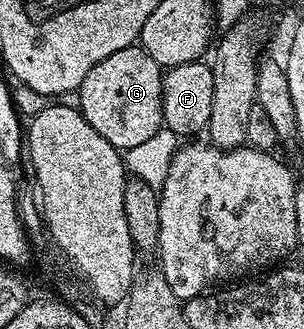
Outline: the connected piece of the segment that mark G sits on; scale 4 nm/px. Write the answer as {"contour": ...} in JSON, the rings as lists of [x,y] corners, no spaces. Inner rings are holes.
{"contour":[[[141,44],[129,45],[124,47],[124,51],[116,51],[116,55],[108,55],[108,59],[96,63],[96,67],[92,67],[92,71],[88,71],[88,75],[84,75],[84,83],[80,83],[80,87],[76,90],[77,108],[82,110],[84,119],[88,119],[91,127],[100,131],[100,135],[104,135],[104,139],[108,139],[108,143],[112,143],[112,147],[116,147],[120,151],[127,151],[146,142],[163,128],[163,76],[163,66],[158,65],[156,59],[152,59],[152,55],[148,55],[148,51],[142,49]]]}

